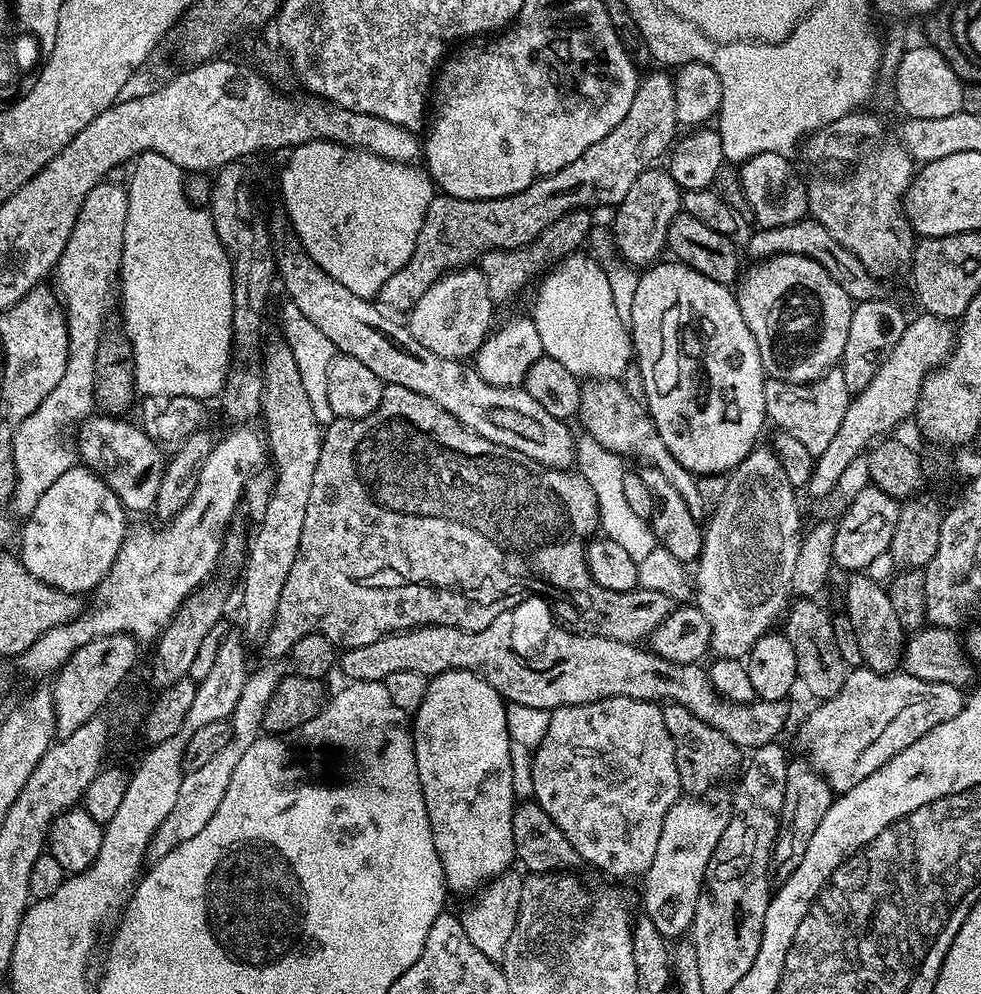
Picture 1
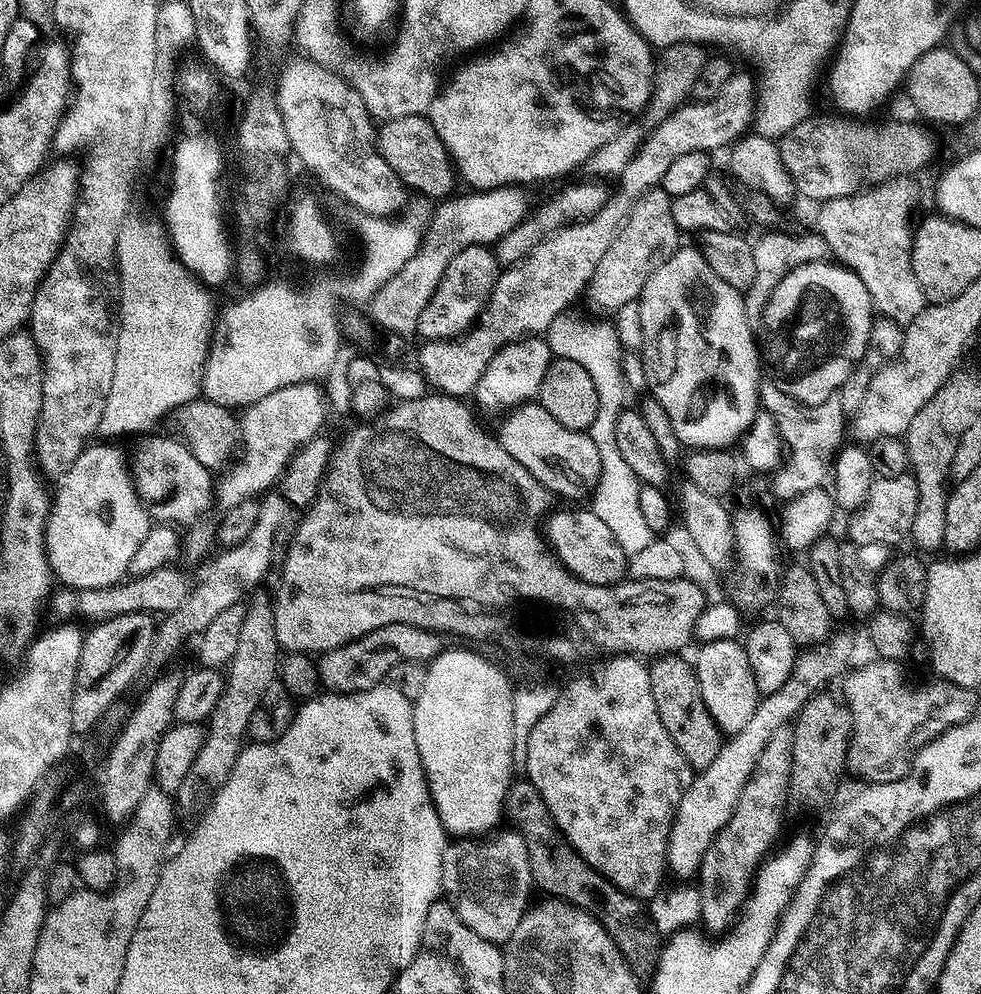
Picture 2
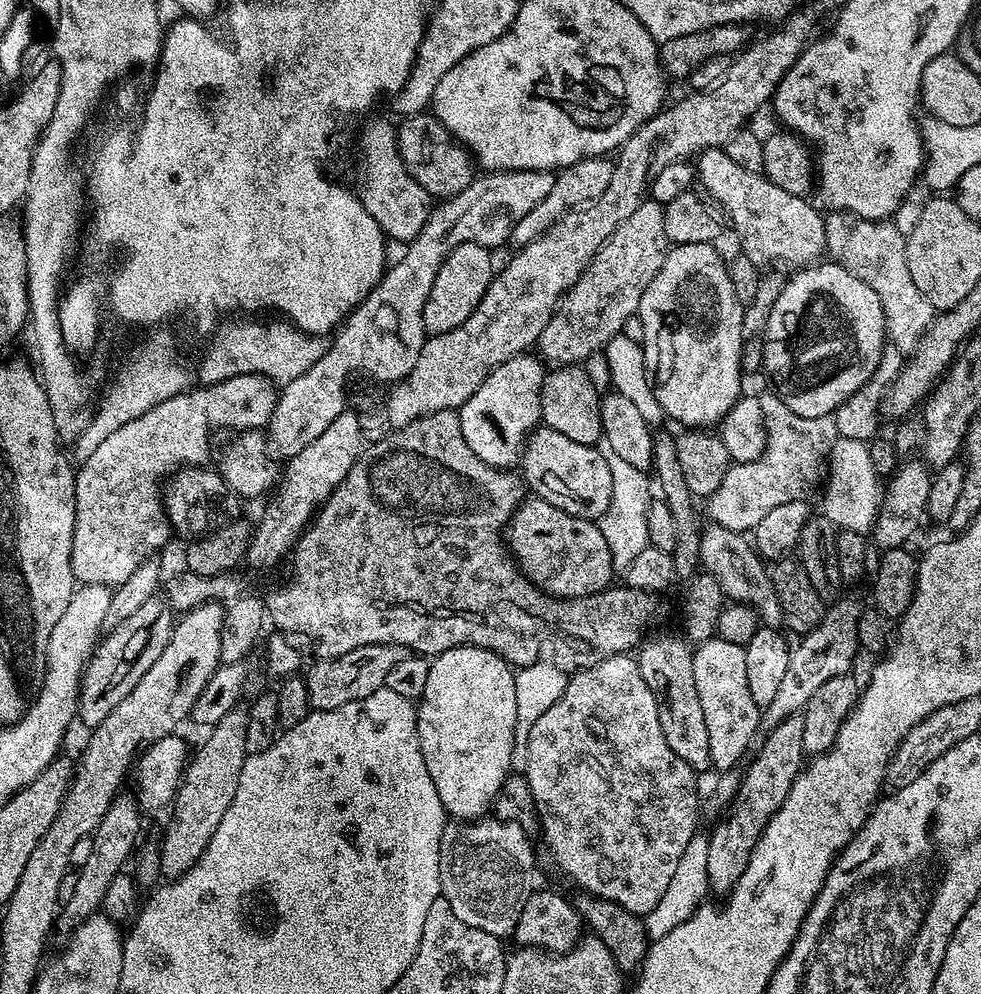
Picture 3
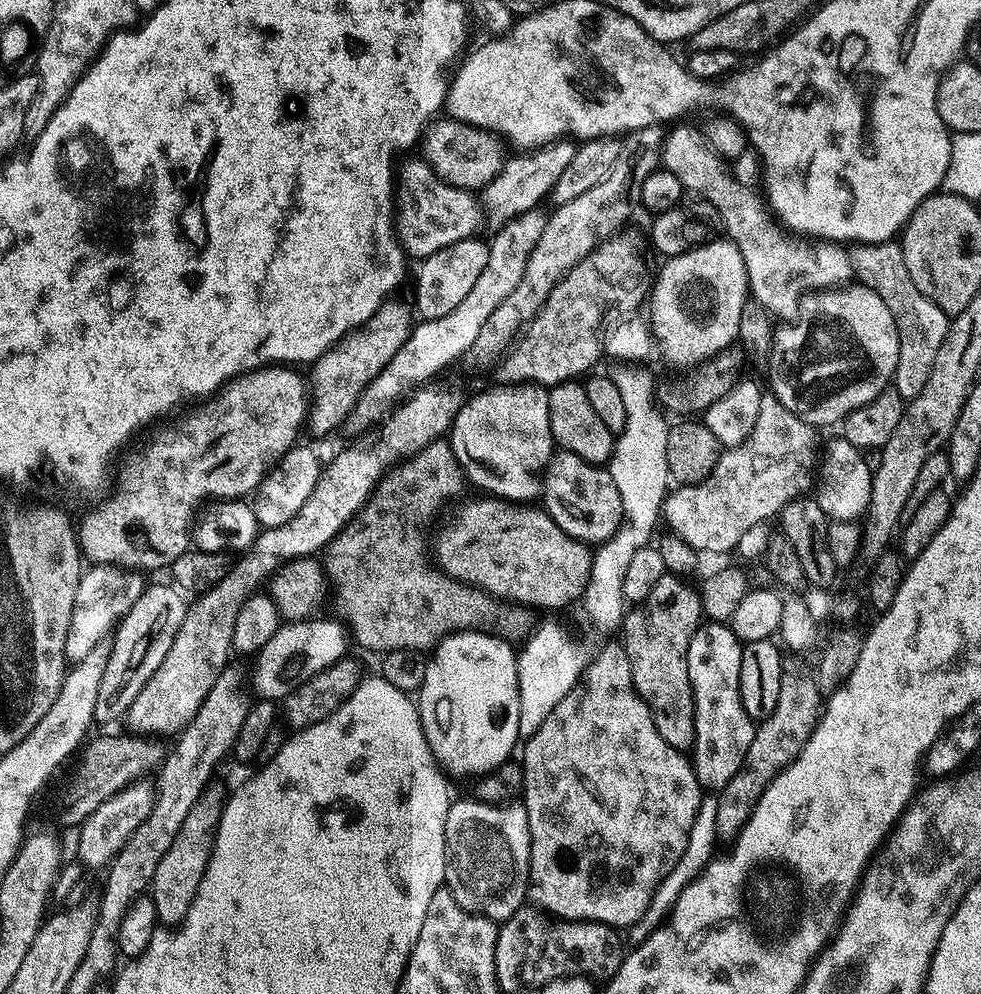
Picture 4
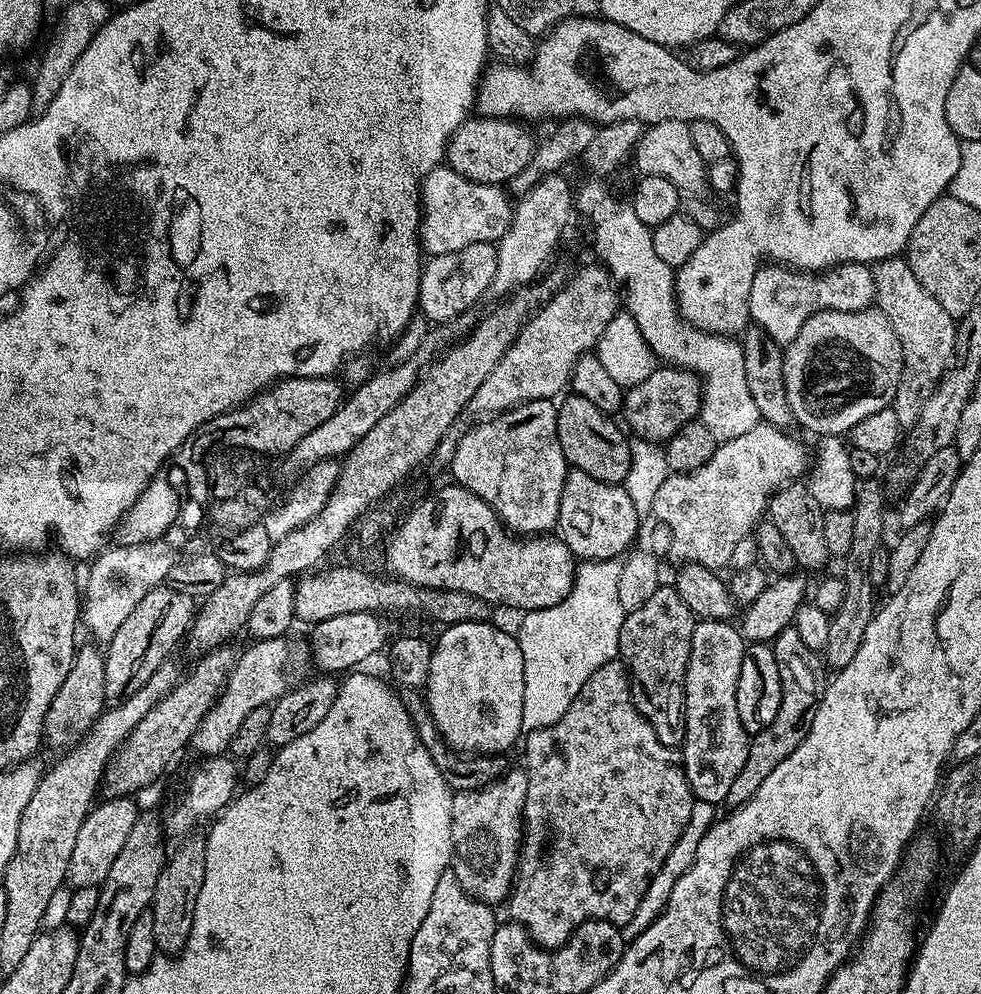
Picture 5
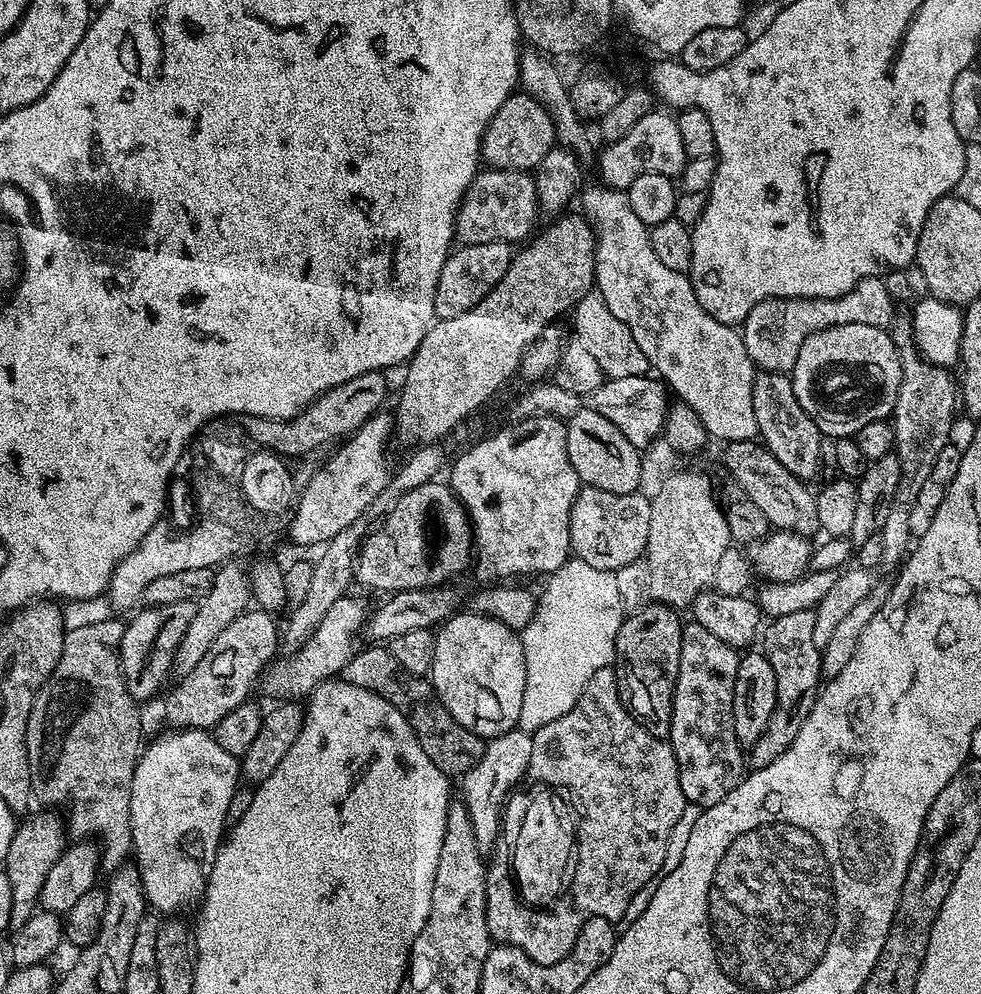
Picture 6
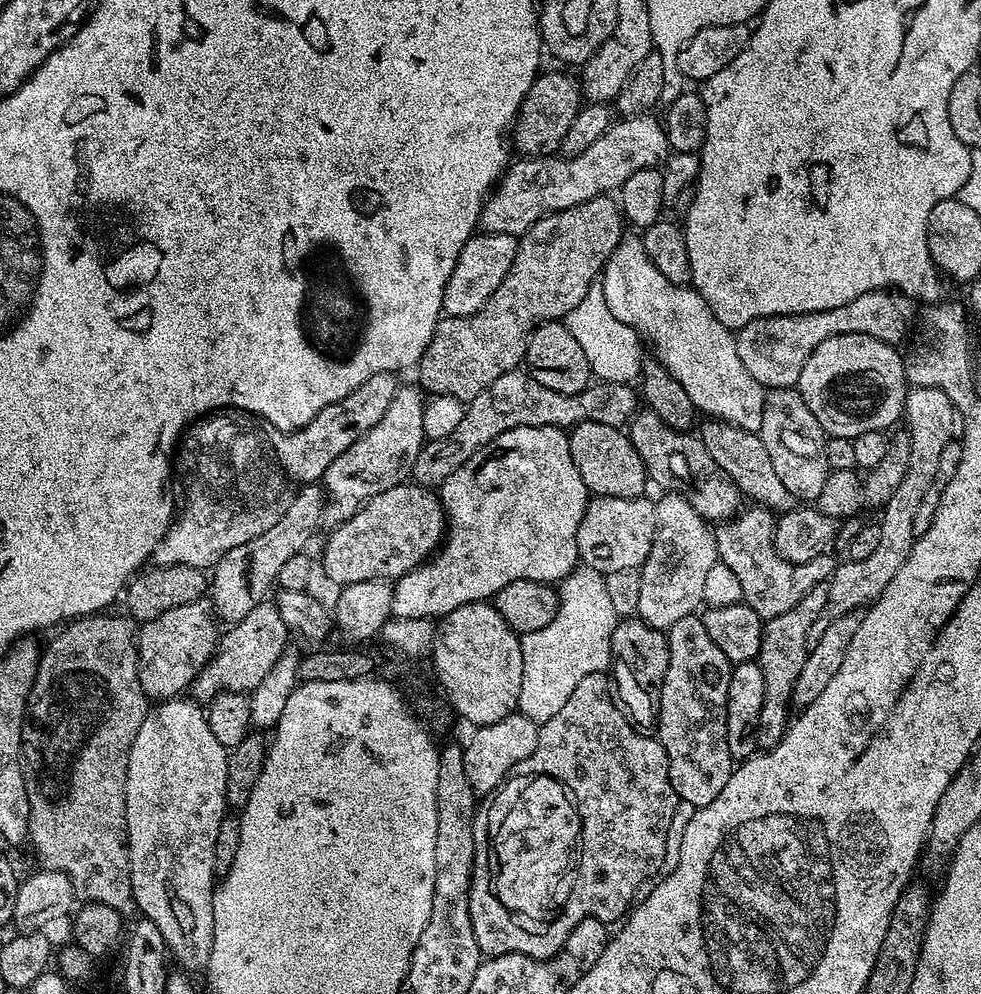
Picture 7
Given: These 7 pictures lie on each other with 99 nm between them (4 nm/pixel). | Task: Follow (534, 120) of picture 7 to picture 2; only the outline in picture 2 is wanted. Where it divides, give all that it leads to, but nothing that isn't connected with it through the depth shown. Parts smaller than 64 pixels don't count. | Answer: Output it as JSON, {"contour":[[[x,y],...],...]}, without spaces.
{"contour":[[[427,115],[407,116],[383,121],[376,133],[376,149],[386,160],[386,166],[398,174],[405,189],[414,191],[432,202],[439,202],[453,195],[458,177],[453,169],[452,160],[448,157],[442,138],[434,130]]]}

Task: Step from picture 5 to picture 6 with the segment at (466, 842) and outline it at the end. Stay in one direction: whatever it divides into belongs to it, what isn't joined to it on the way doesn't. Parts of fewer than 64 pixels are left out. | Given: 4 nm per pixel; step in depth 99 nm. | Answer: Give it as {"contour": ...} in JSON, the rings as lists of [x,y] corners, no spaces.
{"contour":[[[519,730],[504,732],[501,736],[491,737],[483,745],[482,751],[479,756],[475,757],[472,767],[464,773],[462,799],[464,805],[468,807],[470,822],[474,828],[474,838],[481,845],[486,846],[499,834],[500,812],[502,816],[514,789],[525,779],[531,749],[532,737],[529,733]]]}

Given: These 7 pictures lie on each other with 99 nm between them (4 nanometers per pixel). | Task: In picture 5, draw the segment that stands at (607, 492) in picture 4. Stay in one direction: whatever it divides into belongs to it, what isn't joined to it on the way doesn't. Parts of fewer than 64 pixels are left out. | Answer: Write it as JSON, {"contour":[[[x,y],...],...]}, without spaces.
{"contour":[[[572,468],[564,478],[560,509],[558,510],[558,535],[572,551],[573,557],[585,560],[613,560],[621,557],[632,545],[632,538],[640,526],[641,513],[637,512],[630,494],[619,484],[607,484],[598,478],[590,478],[582,470]]]}

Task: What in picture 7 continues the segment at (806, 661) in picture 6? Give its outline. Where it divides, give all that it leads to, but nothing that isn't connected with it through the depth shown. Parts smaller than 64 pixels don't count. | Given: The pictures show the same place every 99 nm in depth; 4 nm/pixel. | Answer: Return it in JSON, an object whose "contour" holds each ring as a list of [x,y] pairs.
{"contour":[[[827,587],[811,588],[793,608],[786,610],[786,614],[778,614],[763,621],[758,663],[762,670],[762,678],[766,678],[766,702],[762,706],[760,729],[756,732],[756,743],[761,749],[775,748],[784,741],[784,735],[788,733],[788,712],[790,713],[792,708],[794,686],[808,658],[810,626],[818,622],[818,618],[824,614],[827,597]]]}

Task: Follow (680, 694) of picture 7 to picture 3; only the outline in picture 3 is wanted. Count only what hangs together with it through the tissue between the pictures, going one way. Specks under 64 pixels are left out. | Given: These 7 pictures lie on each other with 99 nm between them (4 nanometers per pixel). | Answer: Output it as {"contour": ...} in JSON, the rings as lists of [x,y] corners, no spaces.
{"contour":[[[719,638],[701,640],[692,653],[694,662],[694,686],[698,686],[698,699],[702,701],[702,715],[706,718],[706,734],[710,734],[711,767],[717,770],[732,770],[737,766],[744,751],[752,742],[756,732],[761,729],[761,705],[754,702],[750,695],[750,685],[746,678],[746,654],[744,645],[726,642]]]}

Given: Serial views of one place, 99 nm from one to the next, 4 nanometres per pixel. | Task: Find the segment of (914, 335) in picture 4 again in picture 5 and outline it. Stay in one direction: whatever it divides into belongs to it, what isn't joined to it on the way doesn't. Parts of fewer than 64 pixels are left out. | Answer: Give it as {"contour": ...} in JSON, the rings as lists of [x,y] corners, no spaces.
{"contour":[[[903,255],[891,256],[879,261],[872,268],[872,277],[876,287],[875,303],[880,311],[886,314],[890,326],[894,326],[894,334],[898,334],[898,342],[902,346],[904,372],[900,375],[896,396],[890,407],[895,410],[901,429],[907,430],[918,422],[918,414],[922,414],[922,406],[926,398],[934,391],[937,382],[943,378],[945,369],[954,358],[957,321],[950,314],[946,314],[946,310],[942,310],[942,306],[938,306],[938,301],[930,295],[930,290],[926,290],[922,282],[914,278],[914,270],[910,270],[907,259]]]}

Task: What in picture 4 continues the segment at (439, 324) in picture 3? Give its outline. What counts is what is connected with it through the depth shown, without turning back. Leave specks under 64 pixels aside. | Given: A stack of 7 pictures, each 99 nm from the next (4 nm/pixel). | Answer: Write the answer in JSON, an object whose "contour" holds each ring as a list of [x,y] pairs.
{"contour":[[[469,238],[454,242],[434,254],[419,261],[420,269],[416,272],[416,304],[414,312],[420,320],[442,318],[470,294],[474,282],[482,275],[488,257],[488,244],[480,238]]]}

